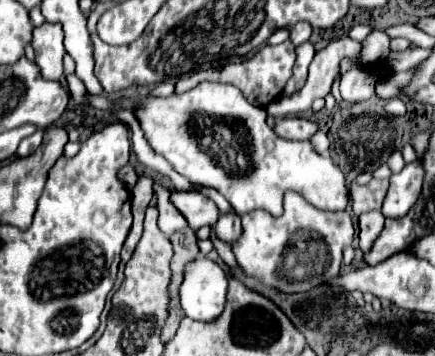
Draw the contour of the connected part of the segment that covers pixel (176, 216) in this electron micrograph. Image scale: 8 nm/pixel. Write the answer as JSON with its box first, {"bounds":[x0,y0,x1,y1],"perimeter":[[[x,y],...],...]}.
{"bounds":[153,184,189,234],"perimeter":[[[155,184],[153,186],[153,190],[155,190],[155,194],[157,194],[157,208],[159,208],[159,228],[165,232],[165,234],[173,234],[175,230],[183,230],[183,228],[187,228],[189,224],[187,224],[187,220],[183,218],[183,214],[175,208],[175,206],[171,206],[171,202],[169,202],[169,196],[161,196],[163,192],[167,192],[169,194],[169,190],[165,190],[161,184]]]}

